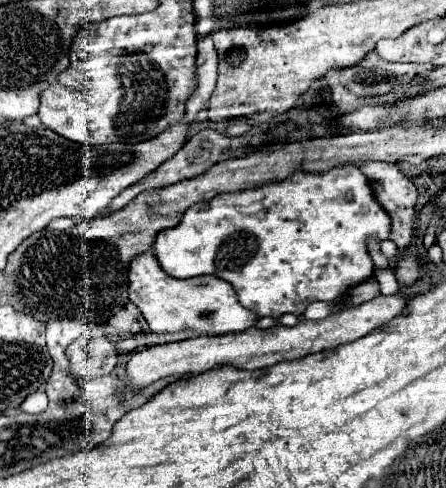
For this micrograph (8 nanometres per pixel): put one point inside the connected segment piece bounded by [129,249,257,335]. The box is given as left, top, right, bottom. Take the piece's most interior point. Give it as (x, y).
(206, 304)

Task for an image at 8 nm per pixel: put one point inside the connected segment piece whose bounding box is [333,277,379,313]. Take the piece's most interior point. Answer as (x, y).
(369, 289)

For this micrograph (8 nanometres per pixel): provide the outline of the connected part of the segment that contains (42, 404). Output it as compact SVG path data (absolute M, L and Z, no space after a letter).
M35 391L33 395L29 395L21 405L21 411L25 413L41 413L47 409L47 395L43 391Z

